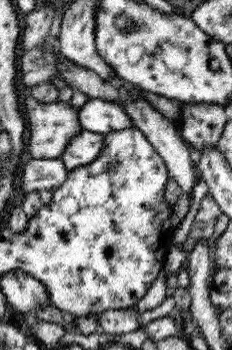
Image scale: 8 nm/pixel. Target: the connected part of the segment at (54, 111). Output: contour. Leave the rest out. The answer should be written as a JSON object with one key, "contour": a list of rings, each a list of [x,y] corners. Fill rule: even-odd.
{"contour":[[[22,93],[22,105],[25,107],[23,116],[29,131],[29,138],[25,144],[27,153],[33,159],[59,159],[65,145],[73,139],[73,135],[77,131],[83,131],[79,118],[77,118],[78,109],[73,109],[68,102],[41,103],[37,101],[31,94]]]}

